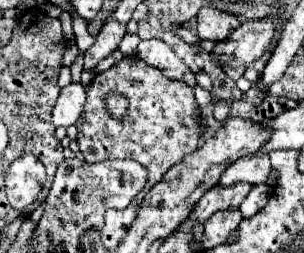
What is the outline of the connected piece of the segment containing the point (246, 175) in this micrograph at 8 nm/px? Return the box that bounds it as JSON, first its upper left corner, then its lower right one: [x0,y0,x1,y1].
[219,156,271,186]

